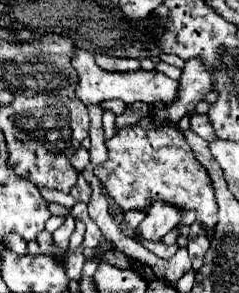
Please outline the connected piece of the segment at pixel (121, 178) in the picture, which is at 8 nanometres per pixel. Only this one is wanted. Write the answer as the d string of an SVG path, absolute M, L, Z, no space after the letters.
M145 117L141 119L141 123L133 125L133 127L123 127L121 131L117 131L111 139L105 141L109 157L103 165L97 165L97 171L93 171L99 181L103 183L103 187L107 189L107 195L115 199L115 203L123 209L143 209L149 201L167 201L173 203L177 207L181 207L183 211L197 211L197 221L203 223L203 227L207 231L213 231L215 223L217 223L217 203L215 203L215 195L213 195L213 187L209 183L209 175L205 171L205 167L201 167L201 163L195 159L191 147L185 143L185 137L181 135L181 131L177 131L175 127L169 127L165 123L165 127L153 127L153 119Z

